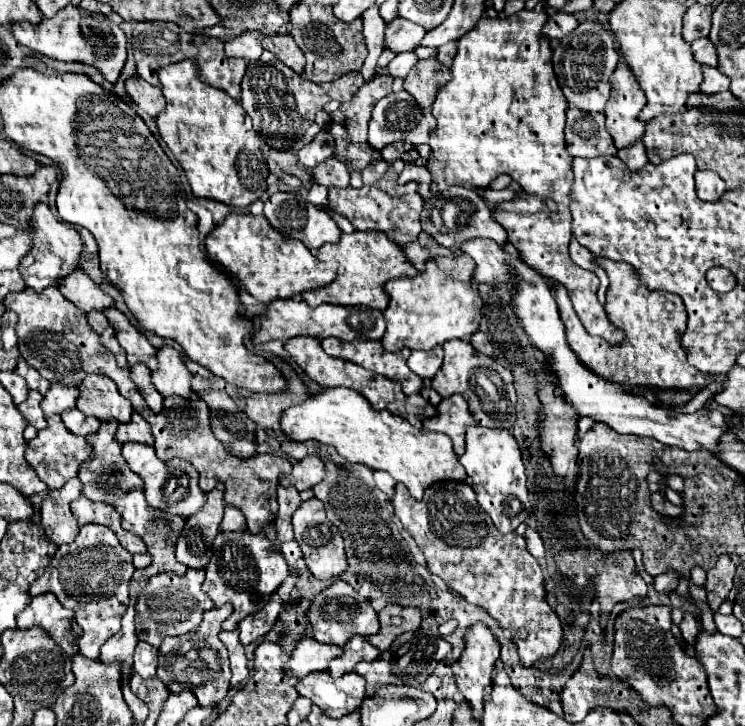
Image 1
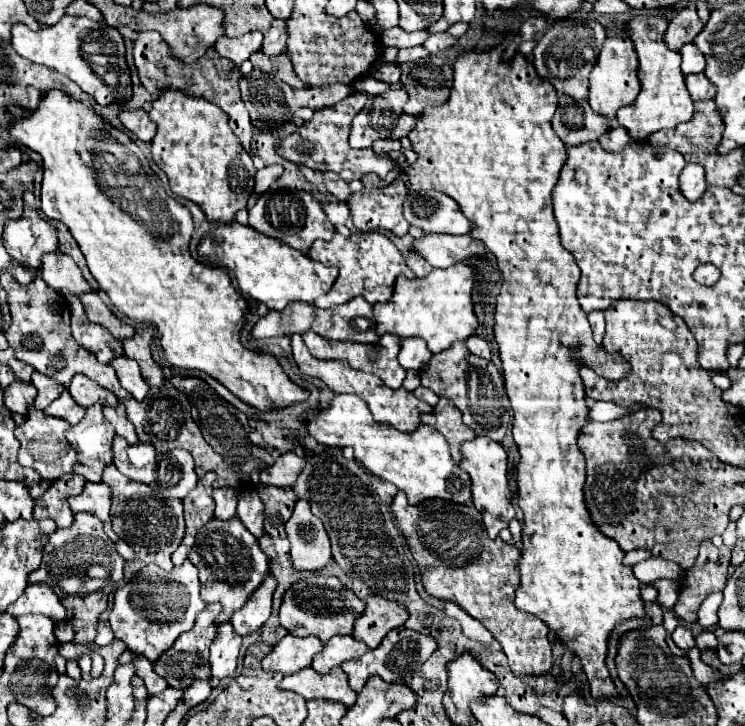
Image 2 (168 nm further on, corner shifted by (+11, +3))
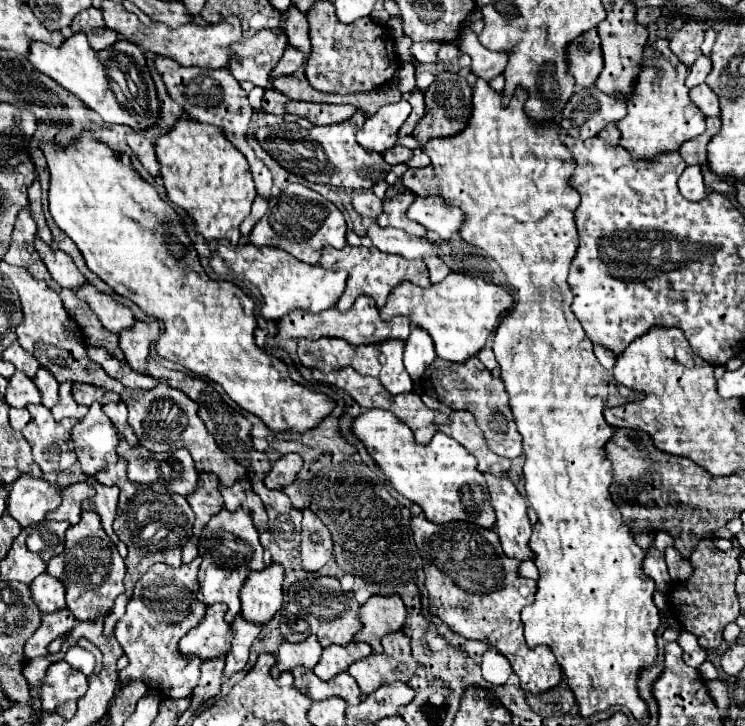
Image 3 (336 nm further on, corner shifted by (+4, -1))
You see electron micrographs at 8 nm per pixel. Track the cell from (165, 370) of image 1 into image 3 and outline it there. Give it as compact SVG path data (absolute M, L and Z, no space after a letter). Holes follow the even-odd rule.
M157 320L149 323L135 322L131 328L119 332L119 348L125 354L131 368L145 374L143 364L147 364L151 340L159 334L161 334L161 328Z

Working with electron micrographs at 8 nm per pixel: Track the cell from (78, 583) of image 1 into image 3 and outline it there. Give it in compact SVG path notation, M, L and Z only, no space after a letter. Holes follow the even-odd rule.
M83 512L79 524L67 530L65 550L47 564L47 572L65 584L67 608L75 614L77 620L87 620L111 612L115 598L125 590L125 562L119 556L115 544L103 532L101 518L95 512Z

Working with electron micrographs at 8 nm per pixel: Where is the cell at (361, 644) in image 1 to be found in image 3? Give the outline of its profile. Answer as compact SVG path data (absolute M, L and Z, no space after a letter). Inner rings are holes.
M351 642L347 646L331 646L325 648L321 654L319 664L313 668L313 672L321 680L329 680L339 672L345 672L353 662L369 656L373 650L365 642Z

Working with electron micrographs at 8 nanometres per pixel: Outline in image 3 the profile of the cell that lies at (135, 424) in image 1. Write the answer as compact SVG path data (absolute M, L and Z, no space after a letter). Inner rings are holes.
M123 402L107 404L107 406L103 406L103 412L109 416L109 420L115 424L115 428L123 434L127 444L139 444L137 436L131 432L131 426L127 424L127 406Z

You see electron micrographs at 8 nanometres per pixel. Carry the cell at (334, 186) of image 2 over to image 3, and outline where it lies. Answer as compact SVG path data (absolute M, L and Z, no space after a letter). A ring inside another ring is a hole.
M373 190L367 192L353 192L353 206L363 218L377 220L377 216L383 212L383 200L379 200Z

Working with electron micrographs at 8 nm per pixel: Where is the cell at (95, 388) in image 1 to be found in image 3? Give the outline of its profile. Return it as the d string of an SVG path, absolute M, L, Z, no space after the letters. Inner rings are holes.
M83 382L73 384L73 398L77 404L83 404L83 406L91 406L93 402L99 402L99 404L119 402L119 396L115 392L95 388L93 384L83 384Z

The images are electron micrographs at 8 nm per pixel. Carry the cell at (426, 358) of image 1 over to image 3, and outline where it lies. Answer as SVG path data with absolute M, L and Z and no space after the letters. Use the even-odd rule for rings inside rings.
M413 328L411 336L405 342L405 368L413 380L421 378L423 370L435 360L435 346L431 336L423 332L423 328Z

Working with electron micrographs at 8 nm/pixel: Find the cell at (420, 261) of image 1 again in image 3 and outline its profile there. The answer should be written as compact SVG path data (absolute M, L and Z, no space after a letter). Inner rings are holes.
M437 256L427 258L425 264L427 264L427 270L429 270L429 276L431 276L431 282L433 282L433 284L441 282L441 280L451 272L451 270L445 266L445 262L443 262L441 258L437 258Z

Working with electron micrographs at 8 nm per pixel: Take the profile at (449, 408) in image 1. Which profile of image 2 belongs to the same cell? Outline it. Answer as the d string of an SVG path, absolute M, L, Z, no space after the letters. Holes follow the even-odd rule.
M442 398L434 406L434 410L428 414L428 424L440 430L450 445L450 453L453 460L458 464L462 459L461 444L476 437L475 432L466 426L460 416L460 410L452 404L452 400Z

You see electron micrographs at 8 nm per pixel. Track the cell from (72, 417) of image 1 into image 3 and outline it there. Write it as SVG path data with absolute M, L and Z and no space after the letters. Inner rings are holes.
M69 380L59 384L59 402L57 402L57 406L51 408L55 420L63 420L63 418L77 418L77 420L81 420L87 414L87 406L75 404L75 400L71 396L71 384L73 382L69 382Z

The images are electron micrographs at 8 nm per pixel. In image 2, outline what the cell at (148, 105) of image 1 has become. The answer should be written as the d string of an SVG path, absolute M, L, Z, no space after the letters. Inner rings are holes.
M120 106L118 116L120 116L120 122L128 130L132 130L140 140L144 140L144 142L150 142L152 140L154 132L156 132L156 122L150 120L150 116L148 116L148 112L144 108L128 110L126 106Z

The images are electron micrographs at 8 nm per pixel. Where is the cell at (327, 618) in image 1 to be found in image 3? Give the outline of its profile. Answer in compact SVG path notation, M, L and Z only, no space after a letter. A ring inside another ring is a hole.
M309 576L289 586L287 606L281 612L279 630L287 642L303 642L307 636L315 634L323 648L331 644L345 646L353 640L355 632L361 628L357 614L359 614L359 602L355 600L353 592L345 592L341 588L337 578Z

